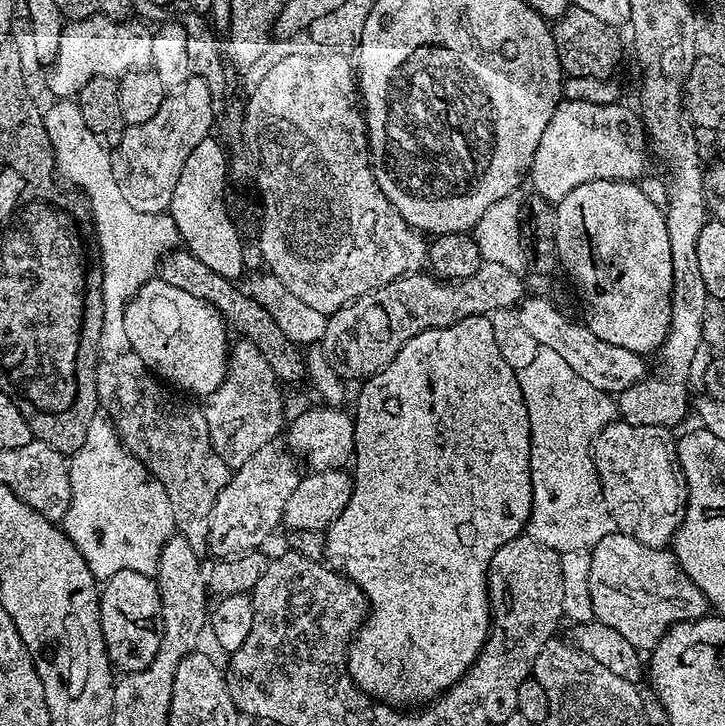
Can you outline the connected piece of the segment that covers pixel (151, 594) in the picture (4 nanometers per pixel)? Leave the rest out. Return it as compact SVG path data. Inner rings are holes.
M118 570L118 574L114 574L110 579L103 581L100 588L100 630L104 639L104 650L108 654L108 663L113 669L119 670L121 673L141 672L146 670L146 666L150 666L150 662L154 660L154 654L158 652L160 645L160 628L158 621L160 619L160 595L158 594L158 586L155 579L147 572L139 572L138 570Z

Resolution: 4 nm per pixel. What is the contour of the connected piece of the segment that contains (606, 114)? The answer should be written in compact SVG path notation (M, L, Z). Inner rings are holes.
M561 99L554 110L530 173L531 191L535 195L559 202L580 184L595 180L639 181L650 160L650 145L644 134L644 125L637 113L623 108L623 103L595 104L585 100Z

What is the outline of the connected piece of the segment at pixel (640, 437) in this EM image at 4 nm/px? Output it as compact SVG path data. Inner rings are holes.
M617 418L593 440L592 461L615 531L625 532L651 548L667 549L688 505L688 489L680 475L680 463L676 461L673 429L634 426Z

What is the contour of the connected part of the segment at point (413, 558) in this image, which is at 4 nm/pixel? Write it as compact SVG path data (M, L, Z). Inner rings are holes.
M488 316L466 317L462 321L455 322L453 325L440 329L428 329L424 333L418 334L417 337L410 338L400 350L397 356L380 372L374 373L368 377L359 386L360 393L356 396L356 412L354 411L354 444L352 450L354 453L354 465L356 464L356 472L351 473L352 477L352 493L350 494L350 502L346 502L346 506L342 510L342 514L338 514L338 518L326 530L324 538L324 554L326 563L333 572L338 572L345 576L347 580L360 588L365 599L368 600L370 611L364 618L352 643L348 645L348 655L346 657L346 676L348 676L353 685L360 691L372 697L373 700L379 700L382 704L391 704L393 706L424 706L436 699L440 693L445 692L447 688L452 687L466 674L466 670L476 661L478 654L482 650L482 646L488 637L488 626L490 623L490 609L488 607L488 567L494 558L494 554L506 542L510 542L515 536L521 535L525 531L528 519L532 513L532 487L530 486L530 418L526 414L526 402L522 398L522 390L520 389L520 377L517 369L506 366L506 361L502 359L502 354L498 354L498 346L494 342L494 329L491 328Z

